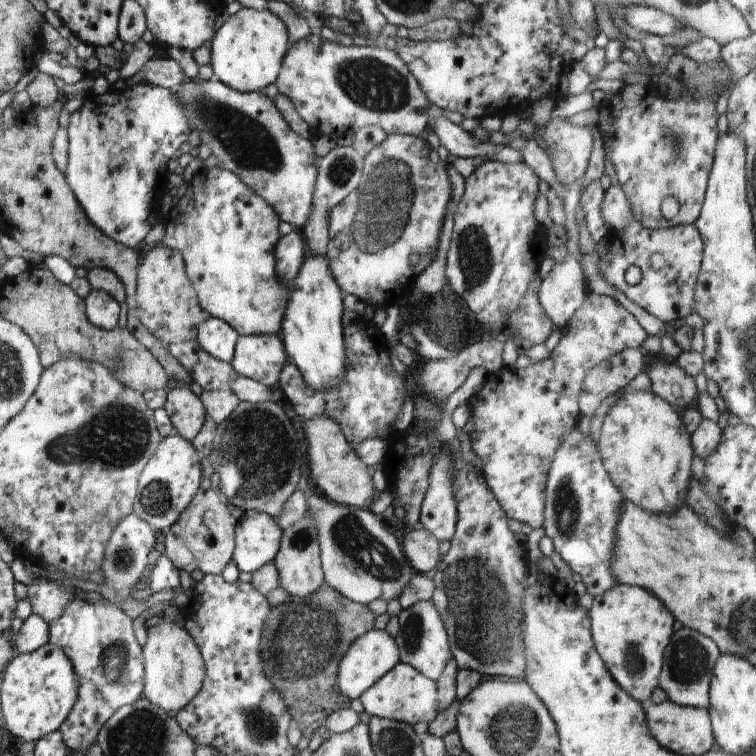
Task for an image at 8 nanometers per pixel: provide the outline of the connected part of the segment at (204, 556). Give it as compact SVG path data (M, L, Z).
M203 478L192 502L180 513L179 519L166 532L164 554L180 571L201 570L205 575L220 575L232 561L235 549L235 528L237 520L223 503L222 494L216 494L210 487L210 479Z

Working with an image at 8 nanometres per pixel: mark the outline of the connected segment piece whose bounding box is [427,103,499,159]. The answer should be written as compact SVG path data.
M430 103L427 106L427 117L432 132L440 139L440 144L448 150L452 159L457 157L489 157L499 150L489 141L478 142L460 125L452 123L442 112L441 108Z

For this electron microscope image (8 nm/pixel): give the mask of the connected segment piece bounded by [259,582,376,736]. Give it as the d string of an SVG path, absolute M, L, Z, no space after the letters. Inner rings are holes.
M325 582L315 593L305 597L291 596L288 602L270 609L260 637L260 658L266 678L280 693L294 723L304 736L312 736L316 728L325 724L332 712L350 707L351 699L338 686L338 667L348 647L364 633L373 629L375 615L363 605L340 594Z

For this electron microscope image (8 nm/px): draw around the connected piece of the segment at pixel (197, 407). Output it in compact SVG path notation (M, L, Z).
M187 387L168 390L163 409L168 413L177 433L188 442L196 438L207 418L200 397Z

